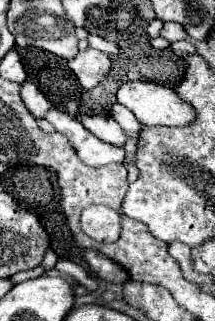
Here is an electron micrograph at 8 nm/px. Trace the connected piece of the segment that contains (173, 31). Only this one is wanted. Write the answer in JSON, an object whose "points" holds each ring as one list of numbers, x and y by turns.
{"points":[[165,23,161,29,161,37,165,37,167,41,181,41,187,39,187,33,179,23]]}

